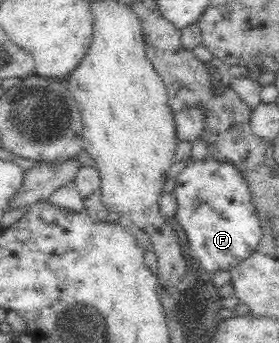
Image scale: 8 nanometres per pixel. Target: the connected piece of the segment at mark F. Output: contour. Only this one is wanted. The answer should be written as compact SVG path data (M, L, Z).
M210 158L203 162L192 160L175 180L176 186L172 194L178 200L178 211L174 217L186 235L188 253L194 266L210 275L217 271L229 272L258 249L262 228L257 210L246 180L230 163L217 163Z

